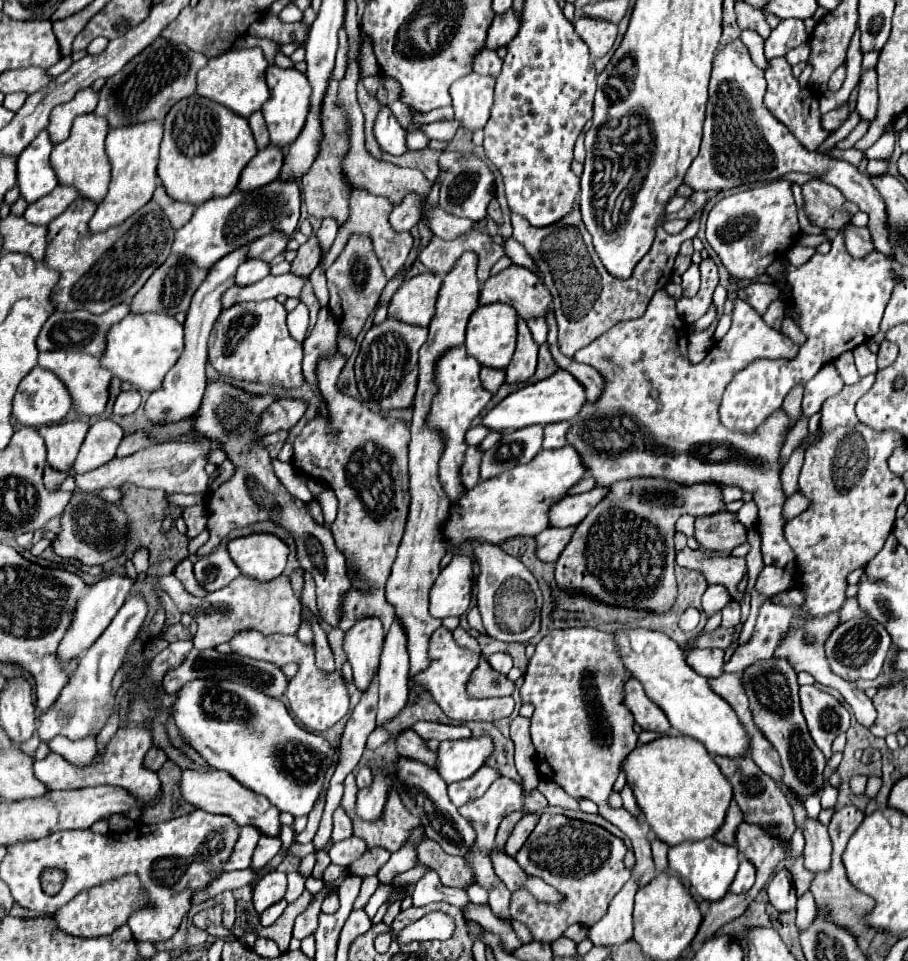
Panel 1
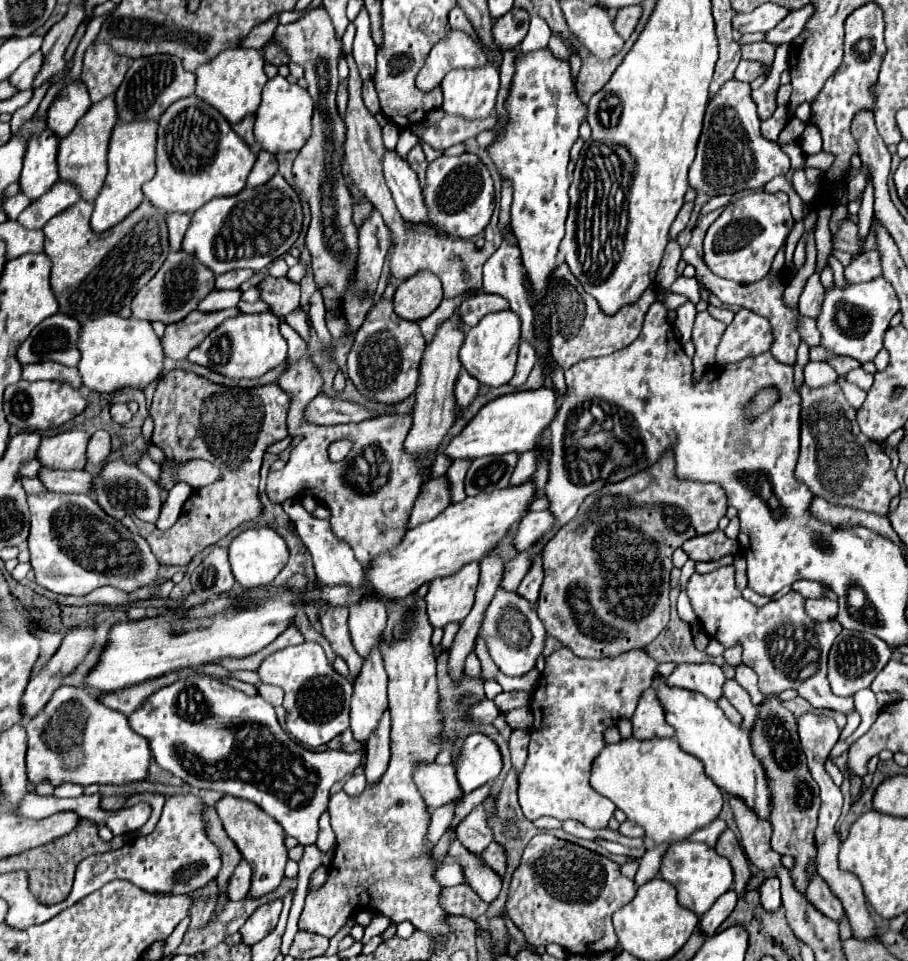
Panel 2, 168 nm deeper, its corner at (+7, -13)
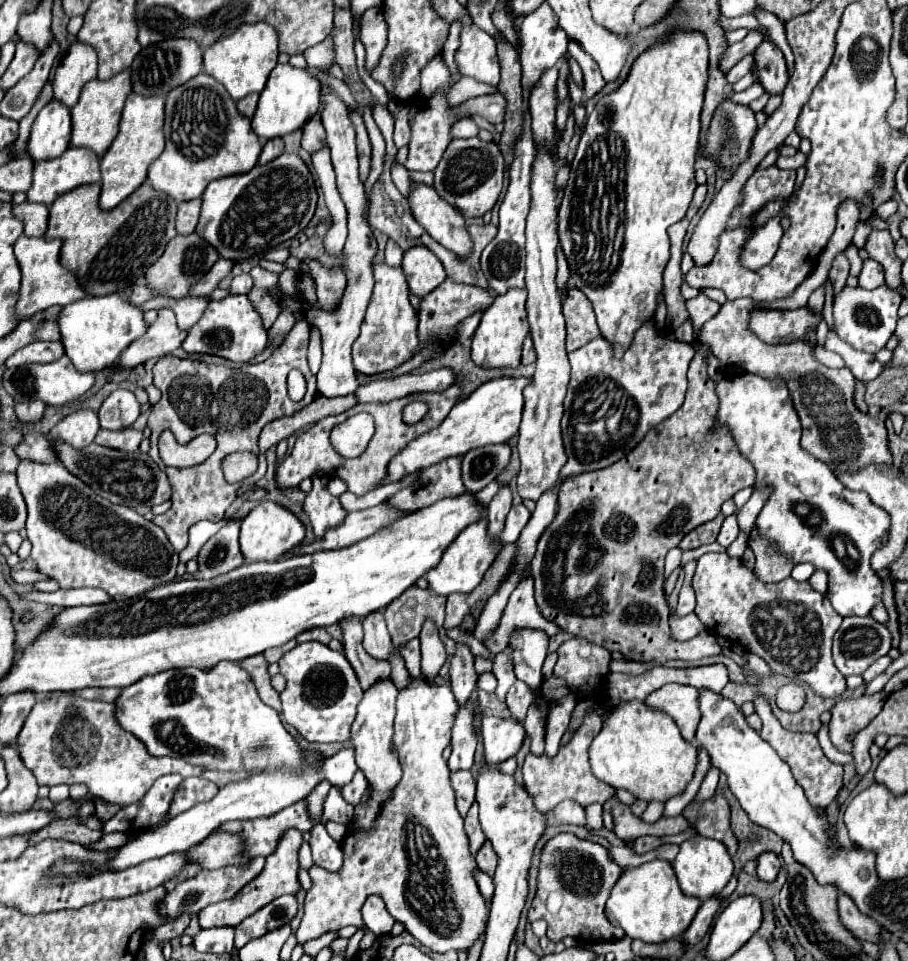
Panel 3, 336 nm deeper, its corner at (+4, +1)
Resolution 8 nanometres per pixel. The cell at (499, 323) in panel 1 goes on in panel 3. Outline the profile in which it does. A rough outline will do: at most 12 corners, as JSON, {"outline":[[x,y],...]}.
{"outline":[[526,290],[496,296],[472,338],[482,368],[518,368]]}

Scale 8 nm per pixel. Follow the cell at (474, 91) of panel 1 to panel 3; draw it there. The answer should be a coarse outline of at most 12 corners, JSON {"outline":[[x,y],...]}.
{"outline":[[478,26],[460,34],[460,76],[498,86],[496,42]]}

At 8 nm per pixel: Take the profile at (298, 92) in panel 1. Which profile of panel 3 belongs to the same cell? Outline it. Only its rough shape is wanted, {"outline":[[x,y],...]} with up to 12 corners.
{"outline":[[276,64],[252,130],[262,140],[302,130],[318,112],[320,82]]}

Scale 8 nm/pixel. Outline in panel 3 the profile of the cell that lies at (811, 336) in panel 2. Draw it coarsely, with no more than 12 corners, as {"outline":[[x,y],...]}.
{"outline":[[828,330],[824,348],[842,356],[856,380],[870,382],[882,372],[874,354],[848,346]]}

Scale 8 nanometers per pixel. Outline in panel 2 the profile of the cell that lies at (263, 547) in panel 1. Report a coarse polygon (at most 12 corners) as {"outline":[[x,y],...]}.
{"outline":[[273,528],[241,532],[229,546],[243,588],[273,582],[289,560]]}

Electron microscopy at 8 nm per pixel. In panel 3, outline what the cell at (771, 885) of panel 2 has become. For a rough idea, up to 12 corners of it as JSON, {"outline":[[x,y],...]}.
{"outline":[[772,852],[756,860],[760,880],[774,882],[780,868],[780,858]]}

